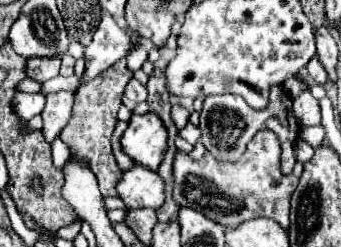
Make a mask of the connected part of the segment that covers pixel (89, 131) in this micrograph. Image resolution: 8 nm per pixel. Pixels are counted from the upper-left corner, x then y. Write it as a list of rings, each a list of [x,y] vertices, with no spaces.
[[[120,60],[108,70],[104,70],[100,76],[96,76],[96,80],[90,80],[90,84],[84,84],[82,88],[78,88],[72,118],[60,134],[60,140],[70,148],[70,154],[86,160],[88,168],[92,168],[92,172],[98,176],[98,186],[100,186],[102,196],[118,196],[116,184],[122,172],[116,166],[116,160],[110,148],[110,136],[114,132],[116,114],[122,104],[122,94],[130,78],[132,78],[132,72],[128,70],[126,60]]]

